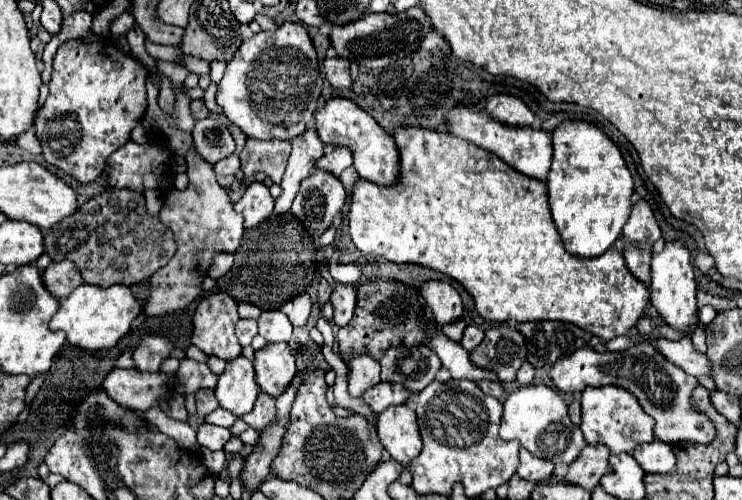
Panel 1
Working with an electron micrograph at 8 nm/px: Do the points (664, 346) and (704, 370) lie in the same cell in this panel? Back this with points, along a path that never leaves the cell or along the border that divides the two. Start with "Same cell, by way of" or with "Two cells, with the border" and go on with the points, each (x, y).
Same cell, by way of (696, 368)

